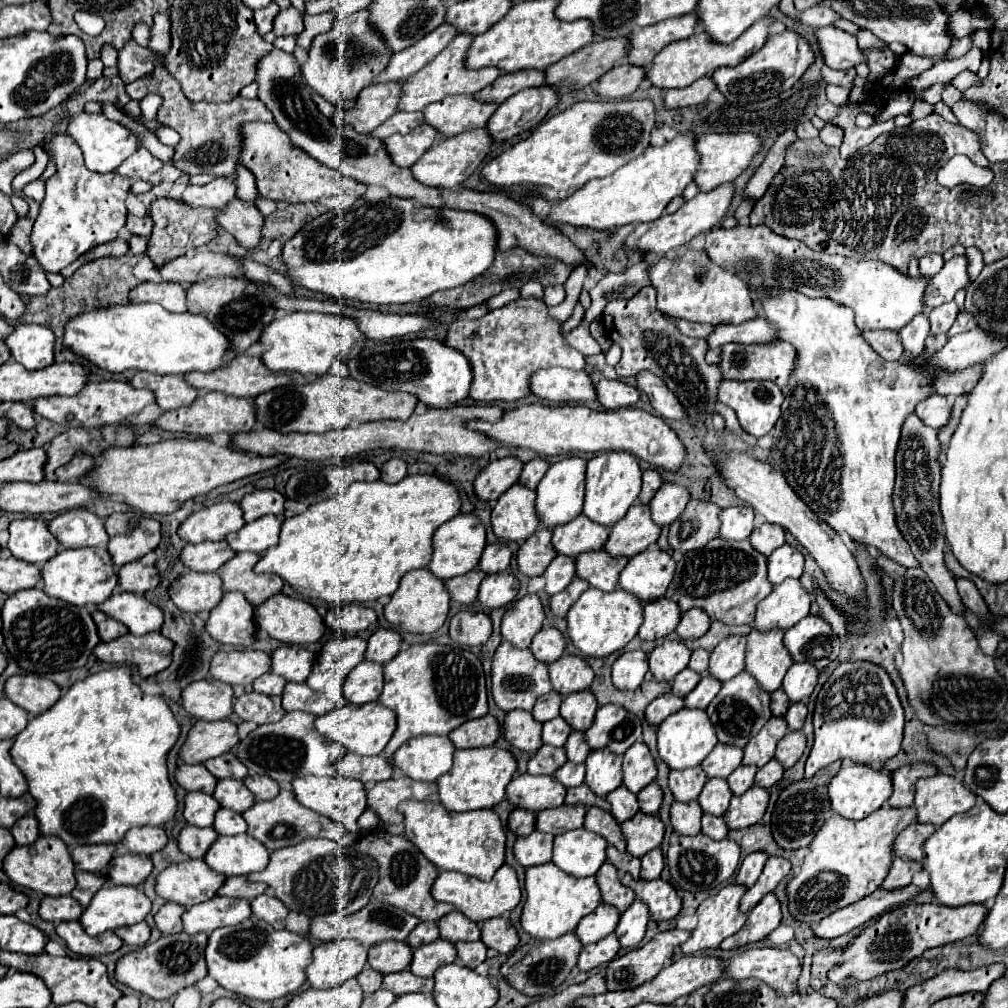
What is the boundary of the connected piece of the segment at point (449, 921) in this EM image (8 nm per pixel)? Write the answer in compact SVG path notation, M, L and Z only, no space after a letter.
M459 910L449 912L437 924L439 924L439 930L441 930L441 938L445 938L453 944L461 942L461 940L479 940L479 936L481 936L477 922L469 920Z

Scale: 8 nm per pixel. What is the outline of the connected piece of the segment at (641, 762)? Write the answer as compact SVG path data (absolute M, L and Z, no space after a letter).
M635 742L627 752L623 760L623 784L631 792L639 792L649 782L657 778L657 766L655 760L647 748L645 742Z

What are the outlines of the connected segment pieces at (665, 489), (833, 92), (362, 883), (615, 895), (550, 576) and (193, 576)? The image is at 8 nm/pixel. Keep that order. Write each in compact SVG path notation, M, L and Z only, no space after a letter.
M663 484L657 490L657 494L653 496L653 500L649 502L653 522L659 526L669 526L671 522L675 522L681 516L681 512L685 510L689 500L691 500L691 496L685 486Z
M827 84L826 86L827 99L837 106L843 105L845 102L847 102L849 99L849 94L850 90L834 84Z
M309 838L295 846L287 846L287 848L273 852L269 866L263 872L249 874L247 878L245 876L227 878L217 894L229 896L229 898L253 900L255 896L263 894L269 886L273 890L273 894L281 902L287 904L289 910L303 912L313 918L317 914L345 910L359 896L371 898L371 892L373 892L375 884L379 882L379 868L371 856L359 854L353 848L341 848L333 840Z
M605 862L599 868L595 878L597 878L597 884L599 884L599 890L601 890L601 896L603 896L605 904L613 904L621 912L625 912L631 906L631 902L635 900L635 892L621 884L617 868L613 864Z
M557 556L549 568L545 570L545 590L549 596L561 592L575 578L575 558L573 556Z
M219 570L217 572L185 572L181 574L169 588L169 596L171 600L177 604L179 610L183 612L193 612L193 614L199 614L199 612L211 612L223 598L225 590L223 590L223 582L219 578Z

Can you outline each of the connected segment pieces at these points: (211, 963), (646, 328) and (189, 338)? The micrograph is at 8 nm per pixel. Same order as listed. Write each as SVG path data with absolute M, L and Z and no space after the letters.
M251 916L241 924L217 928L209 936L205 960L209 976L225 990L251 1000L277 1000L295 994L303 986L305 968L313 960L311 952L309 938L289 930L275 930L271 924Z
M643 288L631 300L611 300L603 312L605 330L609 330L609 338L617 342L623 350L621 362L615 366L619 376L637 376L643 370L659 376L681 400L685 410L689 412L689 422L703 424L703 416L713 412L717 402L717 384L721 382L719 366L711 366L705 362L705 354L709 350L707 340L683 336L675 322L661 316L655 306L655 288Z
M113 304L95 308L65 324L65 348L101 370L119 374L125 370L147 370L153 374L187 374L193 370L209 372L227 364L227 340L205 320L189 312L165 312L161 304Z

